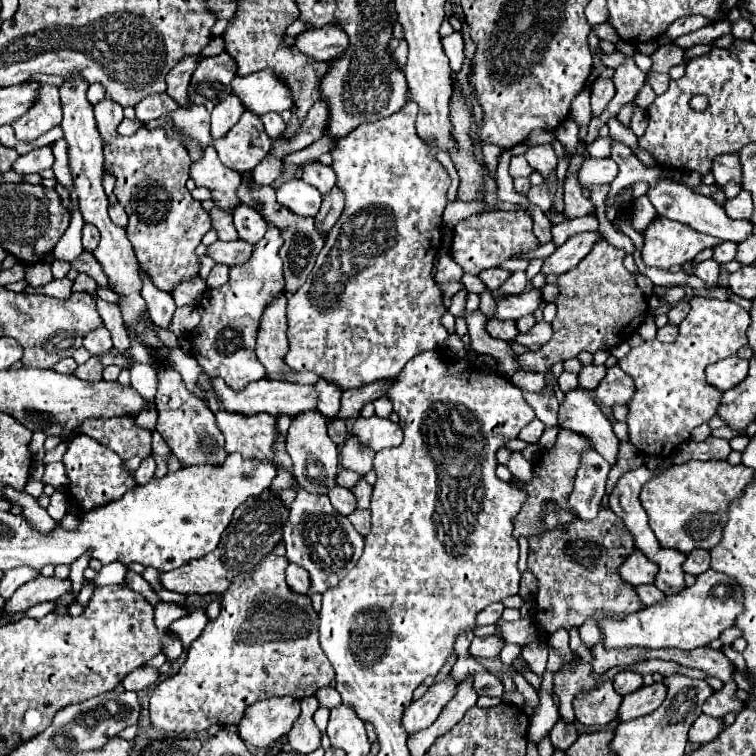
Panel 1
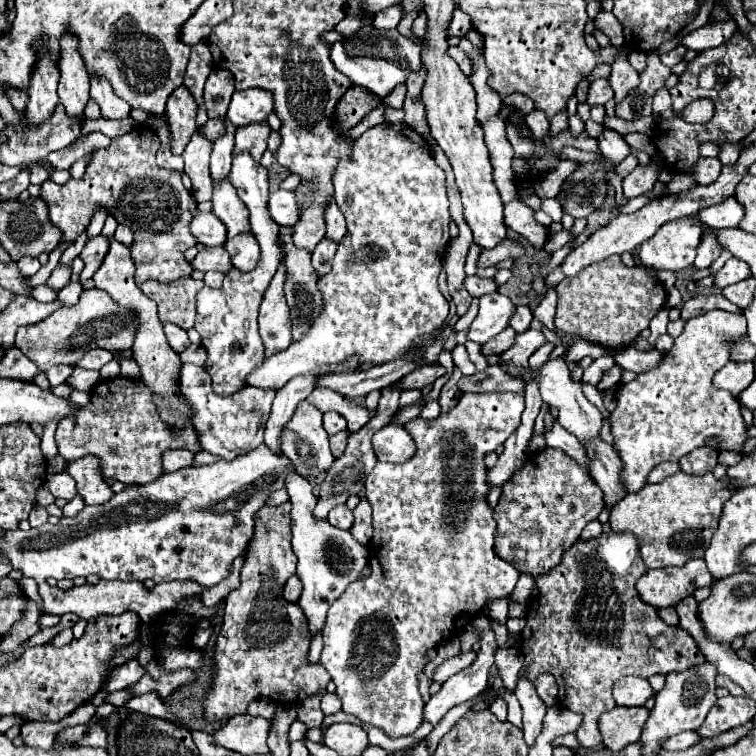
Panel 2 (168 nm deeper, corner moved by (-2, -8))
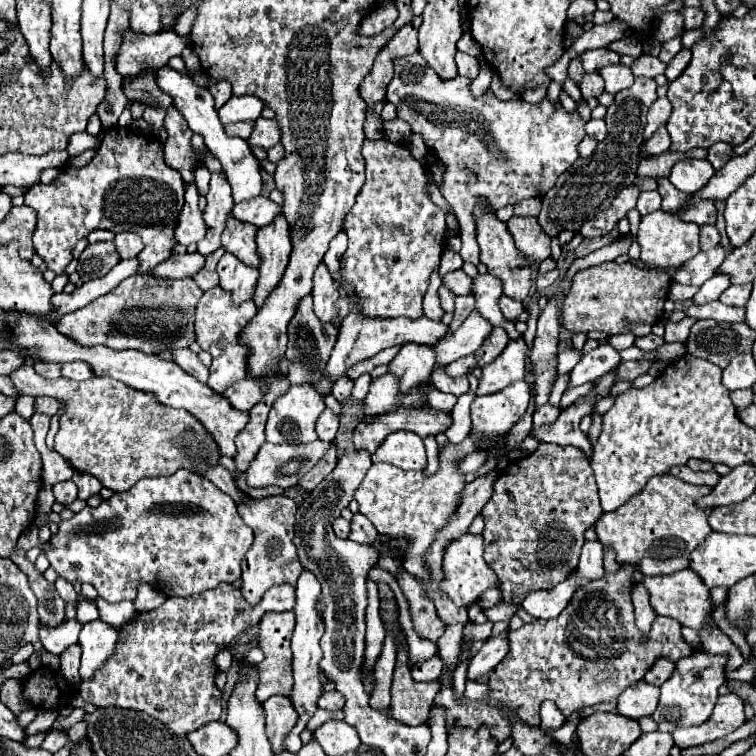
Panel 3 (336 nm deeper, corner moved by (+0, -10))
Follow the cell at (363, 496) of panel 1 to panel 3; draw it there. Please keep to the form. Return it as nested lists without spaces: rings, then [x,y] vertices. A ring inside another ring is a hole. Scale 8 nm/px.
[[[355,514],[351,520],[349,540],[357,542],[357,544],[373,544],[377,540],[377,530],[363,514]]]

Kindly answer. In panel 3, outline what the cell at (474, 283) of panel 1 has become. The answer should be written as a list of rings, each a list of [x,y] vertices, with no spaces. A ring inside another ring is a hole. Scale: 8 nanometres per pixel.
[[[419,52],[395,60],[395,78],[387,86],[387,102],[397,108],[397,118],[401,116],[415,134],[423,136],[427,148],[443,162],[443,182],[439,190],[443,198],[451,204],[459,228],[461,228],[461,258],[463,262],[479,264],[479,246],[477,246],[477,224],[473,208],[477,204],[487,204],[489,212],[495,212],[503,206],[517,204],[525,198],[541,198],[557,182],[557,178],[579,158],[577,146],[585,138],[585,120],[577,112],[567,112],[557,102],[553,104],[547,96],[539,104],[529,104],[523,98],[517,100],[499,100],[491,90],[481,96],[471,94],[471,78],[455,76],[451,80],[441,80],[433,72],[433,82],[429,82],[429,66]]]

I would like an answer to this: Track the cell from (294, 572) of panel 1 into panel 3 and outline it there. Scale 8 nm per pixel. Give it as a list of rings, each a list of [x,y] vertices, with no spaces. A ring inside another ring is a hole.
[[[221,584],[213,590],[205,590],[205,594],[197,594],[193,598],[167,598],[163,606],[147,612],[135,612],[135,616],[119,630],[115,654],[107,658],[107,662],[93,674],[89,680],[81,680],[79,692],[81,696],[97,706],[97,708],[107,708],[107,706],[117,706],[117,708],[129,708],[129,710],[139,710],[145,712],[165,726],[173,730],[177,736],[185,736],[185,732],[193,732],[199,726],[219,720],[223,702],[221,702],[221,692],[215,684],[215,674],[217,674],[217,664],[215,656],[227,648],[241,632],[249,630],[251,626],[257,626],[267,612],[287,612],[293,610],[295,606],[295,586],[291,584],[281,584],[273,586],[267,590],[261,598],[259,604],[249,604],[241,590],[235,588],[233,584]]]

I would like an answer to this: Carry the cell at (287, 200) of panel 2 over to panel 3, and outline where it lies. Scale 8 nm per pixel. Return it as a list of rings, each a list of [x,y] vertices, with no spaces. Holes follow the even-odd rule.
[[[257,196],[253,200],[245,200],[235,204],[233,208],[233,216],[241,222],[249,222],[257,228],[267,226],[277,214],[281,212],[281,206],[277,206],[275,202],[271,202],[265,196]]]

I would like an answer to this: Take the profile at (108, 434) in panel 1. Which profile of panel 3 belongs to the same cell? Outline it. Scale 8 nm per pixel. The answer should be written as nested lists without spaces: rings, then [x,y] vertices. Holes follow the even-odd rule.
[[[25,362],[19,370],[11,374],[13,384],[21,394],[29,396],[51,396],[57,398],[61,404],[61,416],[59,416],[59,432],[55,436],[55,450],[71,462],[71,466],[77,472],[93,474],[105,488],[111,488],[113,492],[125,492],[129,490],[137,480],[147,476],[171,476],[177,470],[185,468],[197,474],[205,474],[209,466],[219,464],[219,458],[223,456],[217,450],[217,442],[213,442],[213,436],[193,418],[193,414],[185,410],[175,410],[169,406],[161,406],[151,394],[143,394],[139,390],[127,388],[121,382],[113,378],[89,378],[85,382],[73,382],[67,378],[59,378],[55,382],[49,382],[47,378],[41,378],[31,362]]]

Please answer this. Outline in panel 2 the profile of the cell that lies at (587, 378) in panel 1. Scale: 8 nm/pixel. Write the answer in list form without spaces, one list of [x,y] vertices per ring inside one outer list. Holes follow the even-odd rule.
[[[613,366],[611,370],[607,370],[607,372],[603,374],[601,382],[597,384],[597,390],[599,390],[599,392],[605,392],[605,390],[613,388],[615,384],[619,384],[619,380],[621,380],[621,368],[619,368],[619,366]]]

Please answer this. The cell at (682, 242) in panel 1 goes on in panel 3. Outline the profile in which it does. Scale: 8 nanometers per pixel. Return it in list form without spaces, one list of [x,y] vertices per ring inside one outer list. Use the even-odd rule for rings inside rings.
[[[657,210],[657,212],[643,216],[635,238],[641,248],[639,260],[649,268],[661,268],[661,270],[679,268],[683,262],[687,262],[689,258],[693,258],[699,252],[699,226],[687,224],[681,218],[667,214],[663,210]]]

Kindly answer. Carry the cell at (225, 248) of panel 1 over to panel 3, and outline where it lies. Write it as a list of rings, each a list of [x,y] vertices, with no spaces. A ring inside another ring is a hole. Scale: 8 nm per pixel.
[[[173,254],[157,270],[153,270],[155,278],[187,278],[193,276],[201,266],[205,264],[205,258],[201,254]]]

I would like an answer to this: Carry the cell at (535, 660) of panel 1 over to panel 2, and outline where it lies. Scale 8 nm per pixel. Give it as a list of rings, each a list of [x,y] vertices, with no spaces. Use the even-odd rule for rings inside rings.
[[[543,674],[539,678],[533,680],[539,698],[547,704],[547,706],[555,706],[557,704],[557,684],[555,678],[551,674]]]

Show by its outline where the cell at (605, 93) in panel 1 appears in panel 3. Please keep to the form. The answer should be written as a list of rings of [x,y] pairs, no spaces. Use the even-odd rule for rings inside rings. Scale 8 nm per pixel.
[[[599,72],[593,74],[583,74],[583,80],[579,84],[579,90],[583,94],[583,98],[597,98],[605,88],[603,88],[603,78],[599,76]]]

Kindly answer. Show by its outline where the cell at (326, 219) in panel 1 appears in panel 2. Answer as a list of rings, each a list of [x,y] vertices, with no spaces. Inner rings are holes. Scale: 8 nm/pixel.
[[[327,236],[315,246],[313,268],[319,272],[319,276],[323,276],[331,270],[331,260],[335,256],[335,250],[337,250],[337,244],[333,240],[327,240]]]

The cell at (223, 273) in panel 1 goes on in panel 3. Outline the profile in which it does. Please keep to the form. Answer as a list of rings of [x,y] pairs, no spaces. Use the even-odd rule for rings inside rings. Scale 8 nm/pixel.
[[[201,268],[195,276],[193,276],[193,280],[197,282],[197,286],[201,288],[201,290],[211,290],[211,288],[215,288],[219,282],[217,282],[217,272],[215,270],[205,270],[205,268]]]

